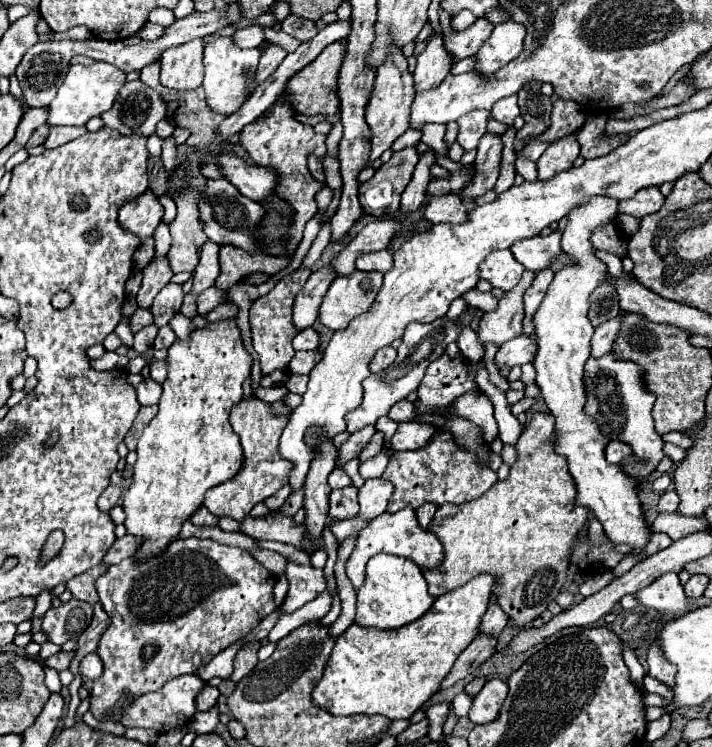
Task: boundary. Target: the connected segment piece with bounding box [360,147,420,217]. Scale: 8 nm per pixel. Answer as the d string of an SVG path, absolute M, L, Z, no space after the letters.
M406 147L396 151L370 181L360 185L360 202L368 215L393 215L400 207L400 195L406 189L418 163L418 149Z

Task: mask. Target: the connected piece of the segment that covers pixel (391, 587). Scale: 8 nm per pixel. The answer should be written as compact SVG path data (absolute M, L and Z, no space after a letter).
M374 555L366 565L366 581L358 589L356 623L376 629L398 629L420 619L434 605L434 597L428 593L428 583L418 565L404 557Z

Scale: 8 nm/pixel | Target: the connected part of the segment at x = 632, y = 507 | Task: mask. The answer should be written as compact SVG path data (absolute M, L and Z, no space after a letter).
M592 197L586 205L576 207L568 213L568 225L562 233L562 251L572 257L572 263L560 269L550 283L546 297L532 317L538 337L538 351L534 357L536 385L556 417L556 453L568 459L570 475L576 483L576 505L588 507L602 523L608 539L614 545L628 545L630 553L640 553L650 543L650 527L642 515L642 501L638 497L636 479L624 473L618 465L608 465L604 459L604 449L608 439L598 431L594 419L582 411L586 403L584 395L584 363L590 357L590 341L594 327L588 319L590 295L606 279L608 267L594 255L594 245L590 235L594 229L606 223L614 223L618 215L618 201L610 197Z

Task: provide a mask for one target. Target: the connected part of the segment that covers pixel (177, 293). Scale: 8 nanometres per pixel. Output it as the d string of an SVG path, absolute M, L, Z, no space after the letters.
M168 283L156 297L154 297L154 303L150 307L152 315L154 315L154 325L162 327L166 325L172 315L176 311L180 311L180 305L182 305L182 299L184 299L184 291L182 291L182 285L176 285L176 283Z

